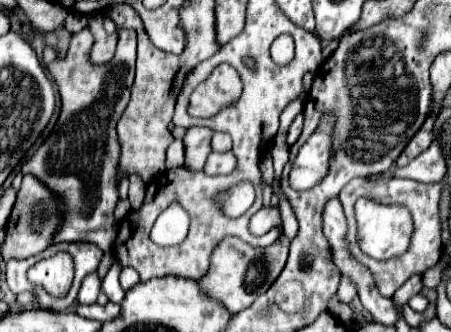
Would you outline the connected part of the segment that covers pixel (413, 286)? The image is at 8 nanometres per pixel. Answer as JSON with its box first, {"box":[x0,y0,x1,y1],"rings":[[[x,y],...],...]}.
{"box":[393,276,423,308],"rings":[[[411,276],[397,292],[395,292],[395,296],[393,296],[393,302],[395,302],[395,306],[397,308],[401,308],[411,296],[415,296],[415,294],[419,294],[421,292],[421,288],[423,288],[423,282],[421,282],[421,276]]]}

